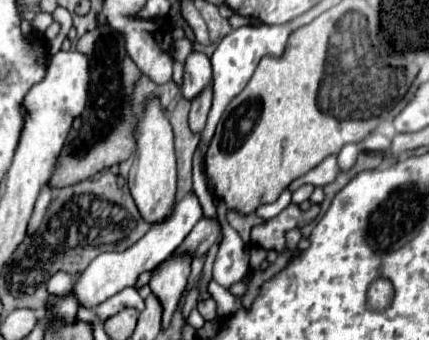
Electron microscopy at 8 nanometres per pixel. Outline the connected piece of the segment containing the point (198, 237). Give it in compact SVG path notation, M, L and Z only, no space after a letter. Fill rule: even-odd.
M200 219L194 225L192 233L188 233L188 237L182 241L182 245L174 251L174 255L176 253L192 253L192 259L196 257L196 253L198 253L198 257L206 255L206 251L214 245L214 241L218 237L218 231L220 231L220 227L216 221Z

